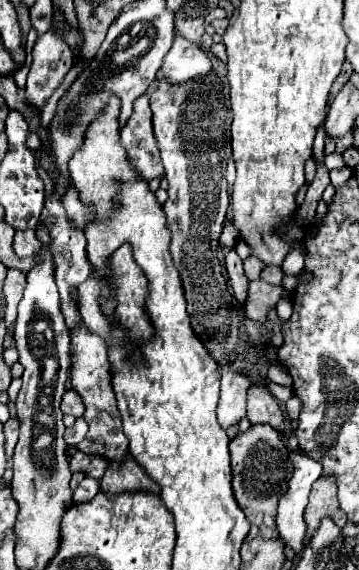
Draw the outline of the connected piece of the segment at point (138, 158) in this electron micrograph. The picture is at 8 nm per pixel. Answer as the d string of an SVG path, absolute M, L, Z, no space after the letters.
M141 95L133 103L133 113L127 125L121 129L121 145L125 147L133 169L139 171L143 181L163 175L157 141L151 129L151 109L147 95Z

